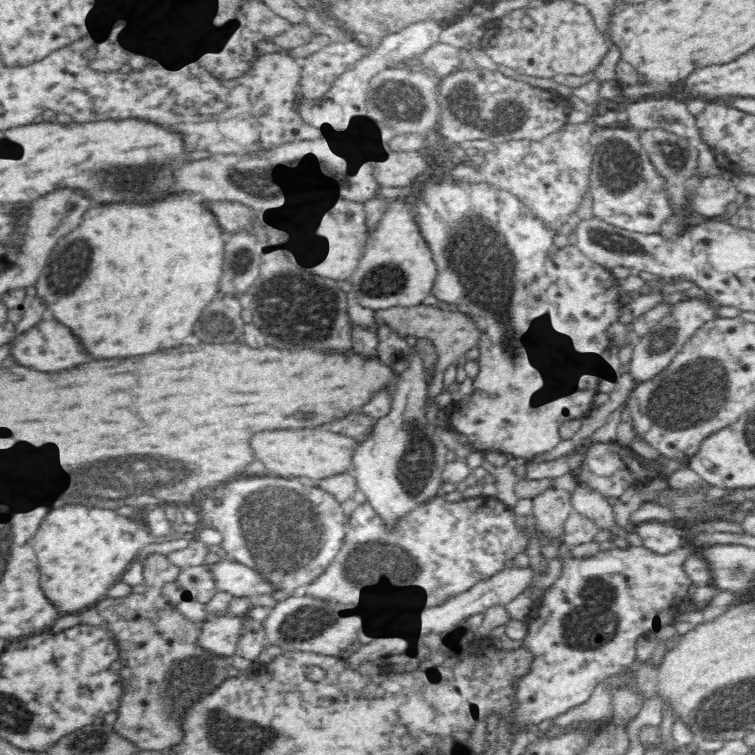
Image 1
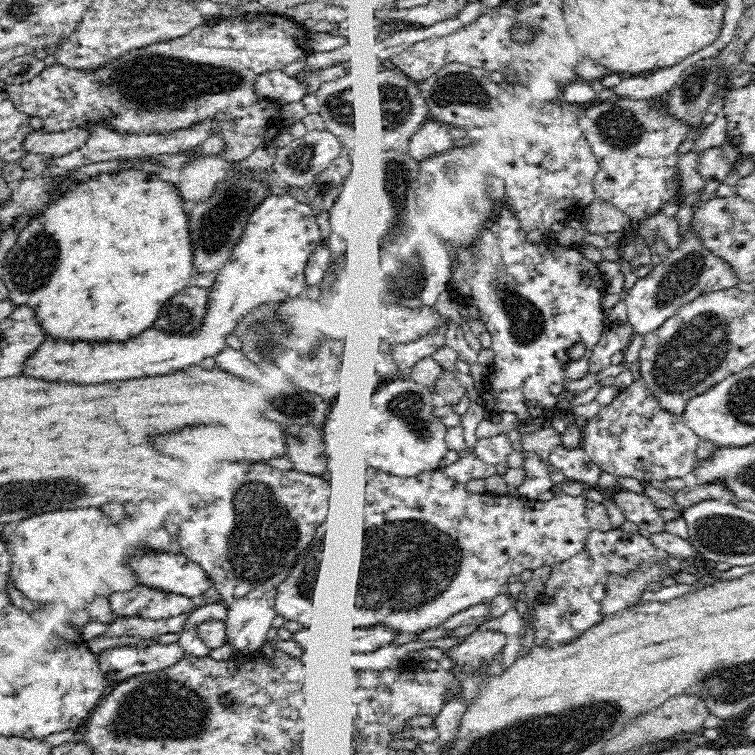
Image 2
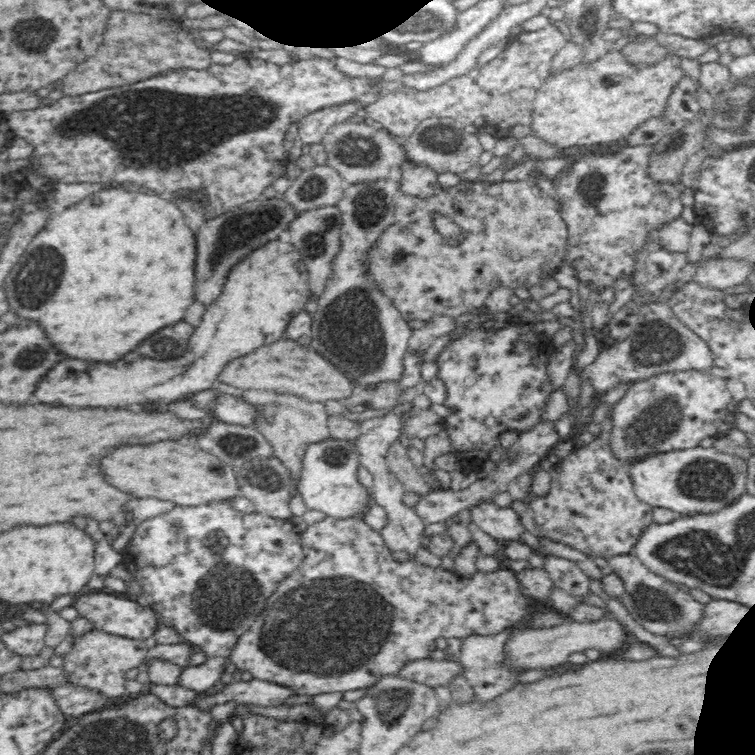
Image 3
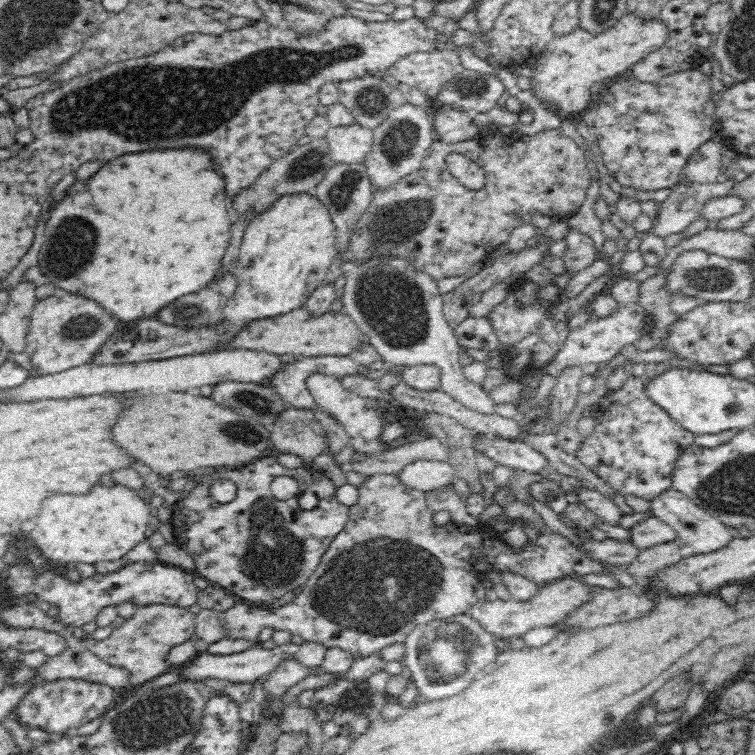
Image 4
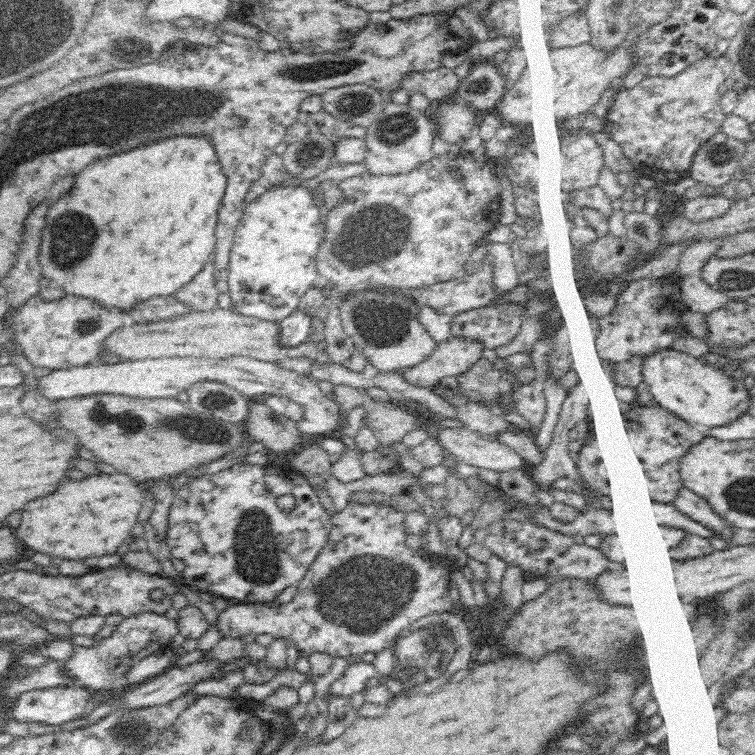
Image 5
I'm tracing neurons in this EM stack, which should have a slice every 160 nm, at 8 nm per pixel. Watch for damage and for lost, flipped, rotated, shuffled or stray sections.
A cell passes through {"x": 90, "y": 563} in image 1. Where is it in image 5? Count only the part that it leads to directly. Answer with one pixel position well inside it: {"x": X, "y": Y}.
{"x": 91, "y": 518}

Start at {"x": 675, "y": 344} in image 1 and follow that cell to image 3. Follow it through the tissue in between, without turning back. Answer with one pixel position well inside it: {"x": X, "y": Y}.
{"x": 661, "y": 343}

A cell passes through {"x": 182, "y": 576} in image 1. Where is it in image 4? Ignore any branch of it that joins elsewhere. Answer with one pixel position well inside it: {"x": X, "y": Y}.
{"x": 140, "y": 646}

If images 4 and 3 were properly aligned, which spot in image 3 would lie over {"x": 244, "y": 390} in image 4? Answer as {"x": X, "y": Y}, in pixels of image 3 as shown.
{"x": 208, "y": 429}

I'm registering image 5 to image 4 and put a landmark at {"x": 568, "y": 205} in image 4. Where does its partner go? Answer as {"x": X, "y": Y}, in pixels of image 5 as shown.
{"x": 577, "y": 203}

